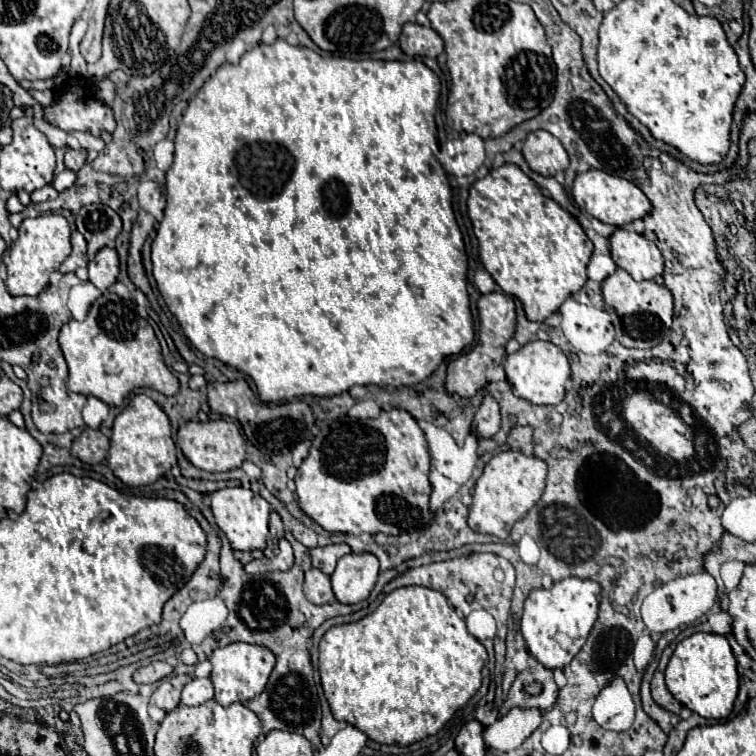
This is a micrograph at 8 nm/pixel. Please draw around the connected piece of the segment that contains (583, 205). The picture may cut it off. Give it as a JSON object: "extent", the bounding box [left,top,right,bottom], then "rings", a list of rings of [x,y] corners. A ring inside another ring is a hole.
{"extent":[571,168,651,226],"rings":[[[591,168],[583,174],[577,174],[571,194],[581,210],[585,210],[589,216],[593,216],[605,224],[611,224],[611,226],[625,226],[625,224],[629,224],[637,218],[643,218],[645,214],[651,212],[651,202],[633,182],[619,178],[619,176],[611,176],[603,170]]]}

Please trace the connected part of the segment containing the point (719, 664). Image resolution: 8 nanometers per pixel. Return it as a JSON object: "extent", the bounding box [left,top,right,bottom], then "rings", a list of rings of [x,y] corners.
{"extent":[665,632,739,720],"rings":[[[697,632],[681,640],[667,664],[665,684],[673,698],[691,712],[707,720],[725,720],[733,710],[733,702],[739,690],[737,660],[733,656],[729,640],[721,634],[711,632]]]}

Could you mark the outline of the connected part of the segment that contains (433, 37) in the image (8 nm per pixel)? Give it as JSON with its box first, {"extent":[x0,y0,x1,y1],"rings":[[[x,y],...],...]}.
{"extent":[399,24,443,56],"rings":[[[405,24],[399,46],[407,56],[439,56],[443,52],[443,38],[427,26]]]}

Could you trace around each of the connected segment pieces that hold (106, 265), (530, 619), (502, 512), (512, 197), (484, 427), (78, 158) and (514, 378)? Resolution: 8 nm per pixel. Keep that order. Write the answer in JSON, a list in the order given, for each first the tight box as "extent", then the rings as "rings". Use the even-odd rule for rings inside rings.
[{"extent":[89,248,119,292],"rings":[[[103,248],[95,254],[95,258],[89,262],[89,282],[95,284],[101,292],[105,292],[119,274],[119,256],[115,248]]]},{"extent":[521,578,599,668],"rings":[[[563,578],[551,588],[535,588],[525,600],[521,616],[521,634],[527,642],[529,654],[533,654],[545,668],[565,668],[575,654],[583,648],[587,634],[599,616],[599,582],[591,578]]]},{"extent":[469,450,547,538],"rings":[[[505,450],[495,454],[483,474],[479,476],[473,492],[473,504],[469,506],[469,526],[477,532],[495,534],[499,538],[507,538],[513,524],[521,520],[541,498],[545,490],[545,474],[547,464],[541,458],[525,456],[517,450]]]},{"extent":[469,164,593,322],"rings":[[[503,164],[491,170],[485,178],[477,180],[469,190],[469,218],[479,240],[479,254],[485,270],[509,296],[515,296],[525,310],[527,320],[543,322],[575,292],[579,292],[587,282],[587,264],[593,252],[593,244],[587,238],[581,224],[563,210],[555,200],[541,194],[541,190],[529,180],[517,166]]]},{"extent":[471,394,501,438],"rings":[[[485,394],[479,410],[475,412],[471,430],[481,438],[491,438],[499,432],[499,428],[501,428],[501,408],[495,402],[495,398],[491,398],[491,394]]]},{"extent":[65,150,87,172],"rings":[[[65,150],[65,166],[69,168],[69,170],[73,170],[73,172],[77,172],[77,170],[81,170],[83,166],[85,166],[85,162],[87,162],[87,150]]]},{"extent":[503,340,571,404],"rings":[[[541,340],[529,342],[521,346],[515,354],[509,354],[503,366],[515,396],[525,398],[531,404],[559,404],[563,400],[565,386],[571,376],[571,368],[559,346],[551,342],[541,342]]]}]

